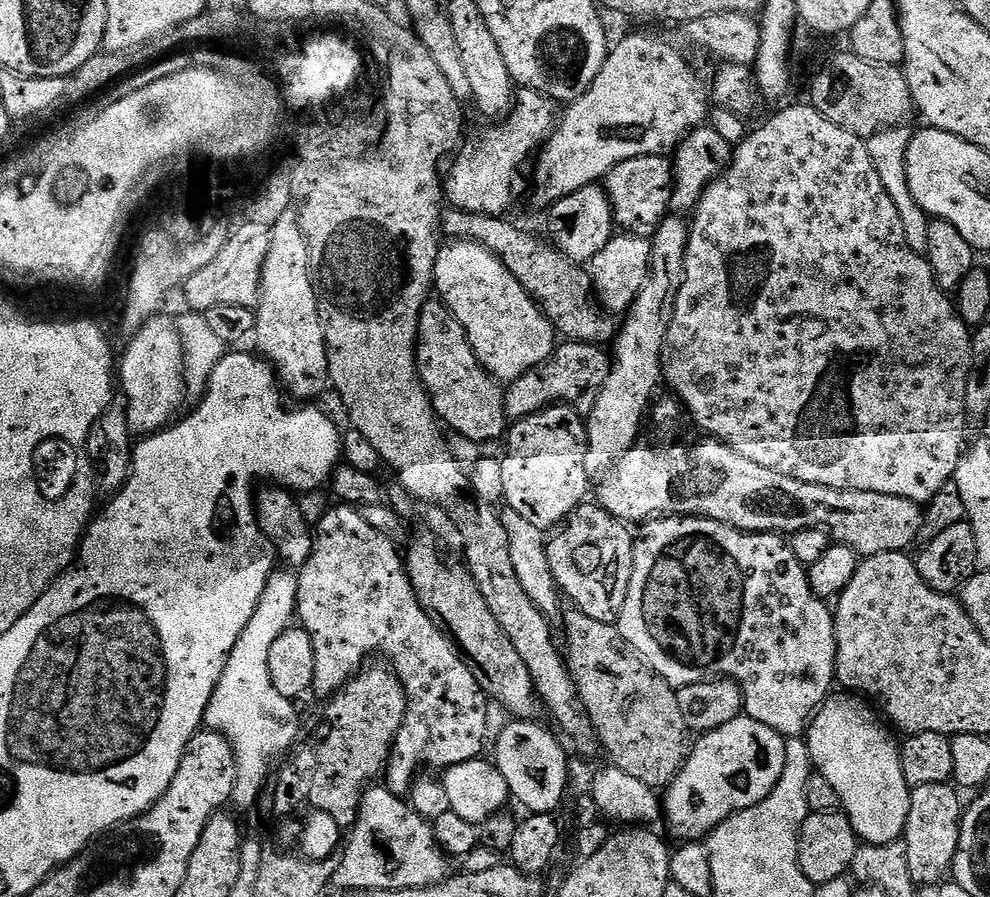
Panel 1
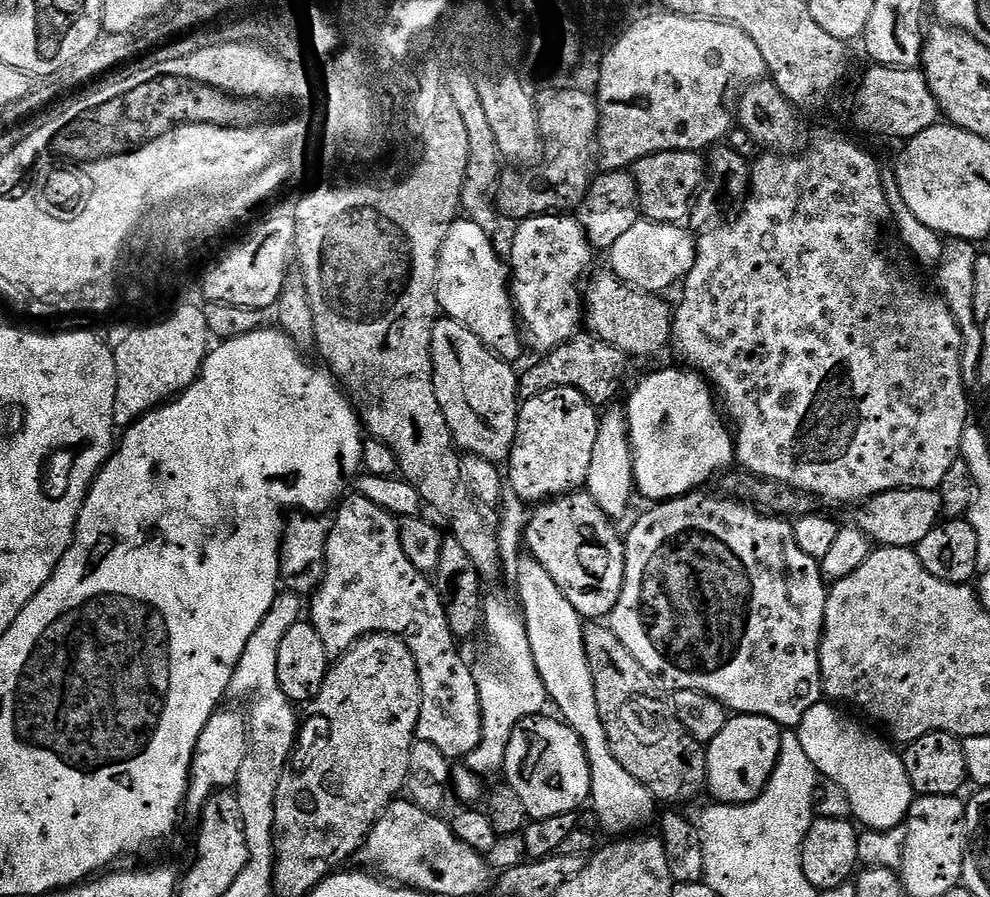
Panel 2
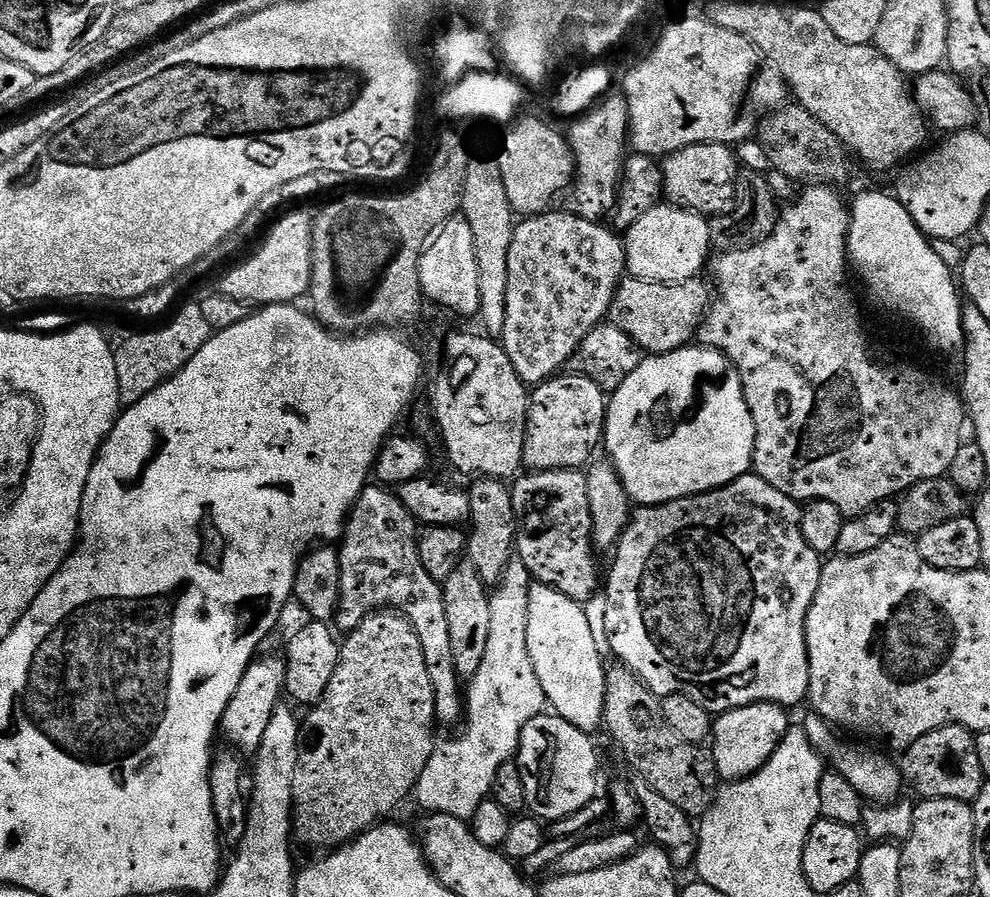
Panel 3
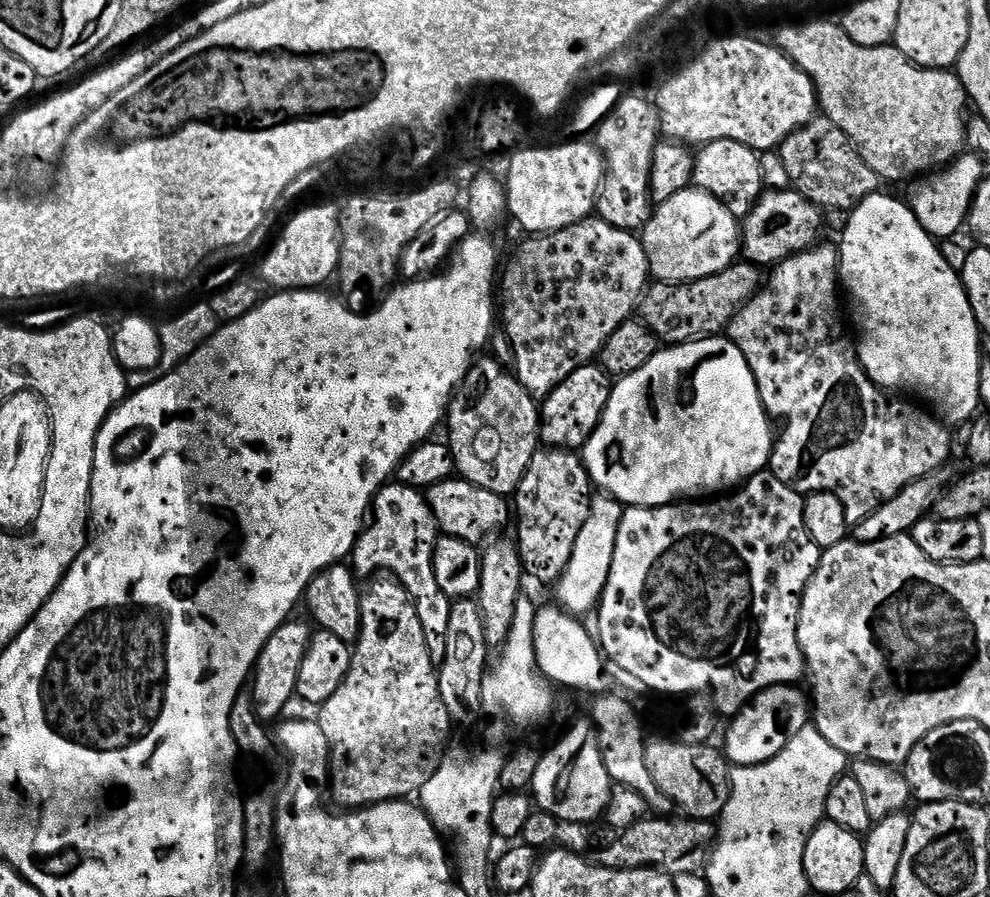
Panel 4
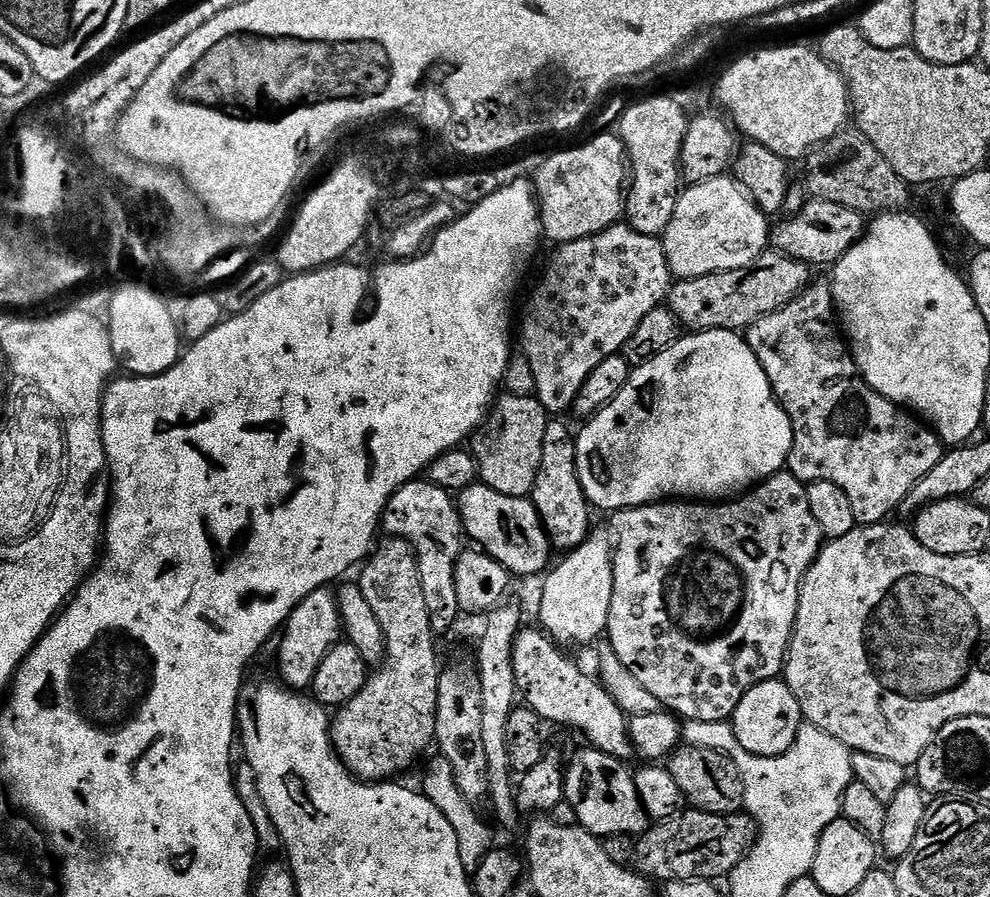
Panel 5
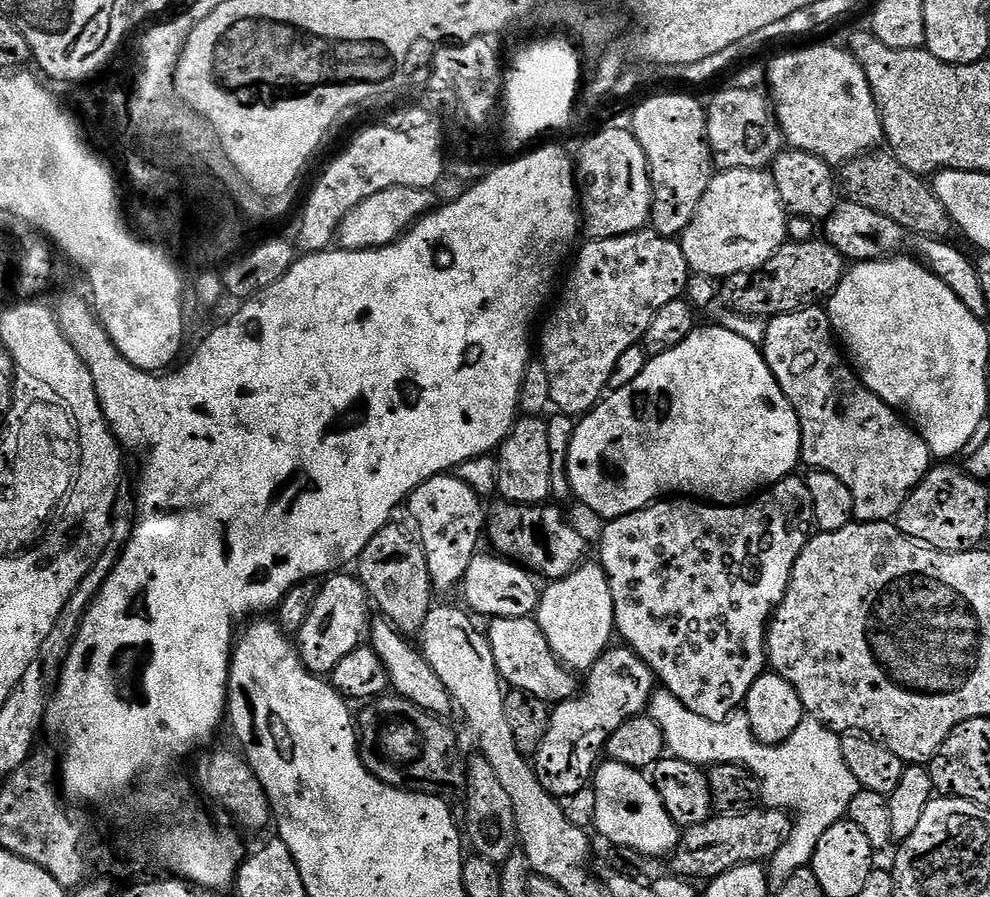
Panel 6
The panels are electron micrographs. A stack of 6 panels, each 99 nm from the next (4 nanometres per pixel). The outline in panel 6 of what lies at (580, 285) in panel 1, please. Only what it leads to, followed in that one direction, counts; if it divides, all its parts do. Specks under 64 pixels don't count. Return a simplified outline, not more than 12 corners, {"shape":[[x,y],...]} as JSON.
{"shape":[[823,238],[786,242],[723,281],[727,307],[771,318],[827,301],[846,271]]}

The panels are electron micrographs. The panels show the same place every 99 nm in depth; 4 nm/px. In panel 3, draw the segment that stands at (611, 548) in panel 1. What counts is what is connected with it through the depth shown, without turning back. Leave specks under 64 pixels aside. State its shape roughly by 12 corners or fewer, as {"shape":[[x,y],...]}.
{"shape":[[587,475],[510,488],[515,555],[577,602],[602,588]]}

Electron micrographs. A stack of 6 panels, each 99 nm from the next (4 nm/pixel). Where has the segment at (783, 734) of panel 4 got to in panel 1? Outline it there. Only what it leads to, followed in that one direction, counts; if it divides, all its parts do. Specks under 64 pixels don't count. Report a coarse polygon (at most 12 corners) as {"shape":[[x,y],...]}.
{"shape":[[741,714],[691,745],[662,796],[680,842],[765,800],[788,740]]}

